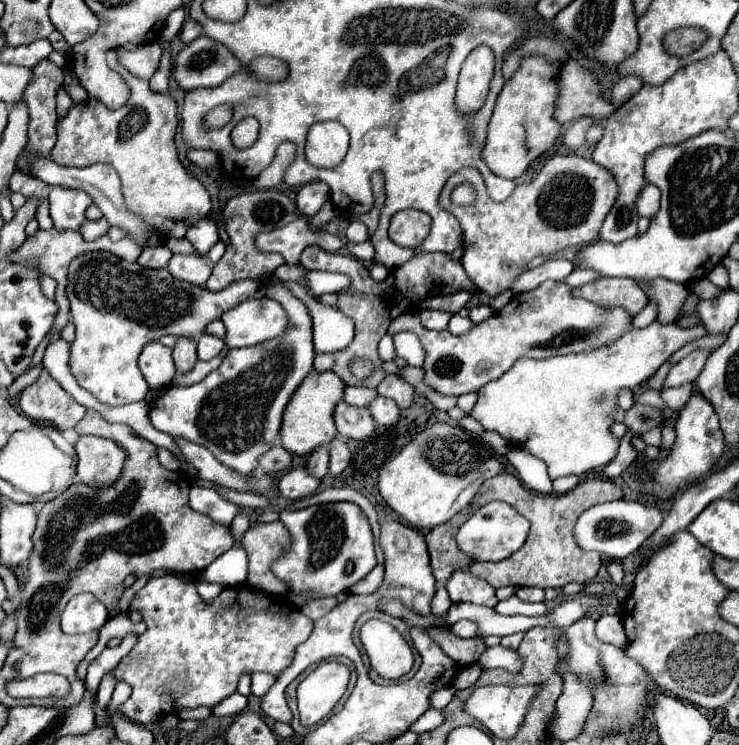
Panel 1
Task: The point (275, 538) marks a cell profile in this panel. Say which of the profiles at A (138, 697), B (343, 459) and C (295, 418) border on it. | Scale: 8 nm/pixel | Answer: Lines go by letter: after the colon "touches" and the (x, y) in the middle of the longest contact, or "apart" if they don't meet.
A: touches (265, 591)
B: apart
C: apart

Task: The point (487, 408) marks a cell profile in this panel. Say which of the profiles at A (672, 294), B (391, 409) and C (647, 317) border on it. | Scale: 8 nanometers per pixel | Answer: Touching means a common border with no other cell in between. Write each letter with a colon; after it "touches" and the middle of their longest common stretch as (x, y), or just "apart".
A: touches (666, 322)
B: apart
C: touches (644, 326)

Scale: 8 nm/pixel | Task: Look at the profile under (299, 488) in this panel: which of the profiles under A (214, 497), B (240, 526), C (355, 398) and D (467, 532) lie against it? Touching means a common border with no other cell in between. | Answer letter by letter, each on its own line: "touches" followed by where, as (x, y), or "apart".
A: apart
B: apart
C: apart
D: apart

